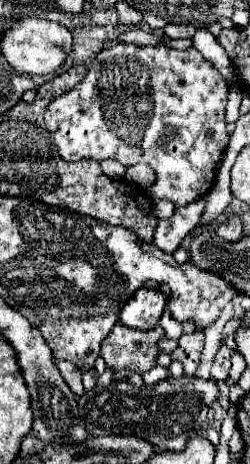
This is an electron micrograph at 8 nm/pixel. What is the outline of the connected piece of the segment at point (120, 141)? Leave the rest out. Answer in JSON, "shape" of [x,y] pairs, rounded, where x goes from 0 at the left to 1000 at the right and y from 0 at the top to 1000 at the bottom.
{"shape":[[[460,93],[452,101],[436,106],[412,106],[364,136],[340,170],[300,183],[284,196],[252,200],[244,209],[228,209],[180,239],[180,269],[188,278],[204,282],[212,300],[220,300],[220,313],[236,321],[236,334],[260,343],[260,347],[324,347],[324,343],[380,343],[380,347],[428,347],[428,343],[452,343],[452,347],[476,347],[492,360],[524,360],[540,351],[588,351],[612,369],[620,369],[620,394],[588,403],[588,420],[604,433],[628,433],[628,429],[676,429],[700,446],[724,446],[724,442],[748,442],[764,433],[788,433],[804,429],[820,416],[836,416],[836,407],[852,403],[852,390],[860,390],[860,373],[868,373],[868,356],[892,338],[892,321],[916,304],[908,295],[908,282],[900,282],[900,226],[908,226],[908,200],[916,200],[916,188],[900,179],[900,170],[812,127],[812,119],[780,106],[780,101],[756,101],[740,110],[716,110],[716,106],[676,106],[660,97],[588,97],[588,101],[548,101],[548,97],[492,97],[492,93]]]}

